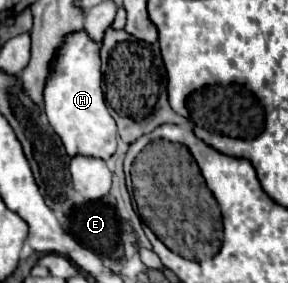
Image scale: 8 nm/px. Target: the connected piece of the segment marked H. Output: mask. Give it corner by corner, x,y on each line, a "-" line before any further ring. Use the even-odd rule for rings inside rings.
87,31
67,33
49,65
45,83
45,113
53,131
61,137
67,155
91,155
109,159
117,147
117,127
107,111
101,89
101,41
93,41

